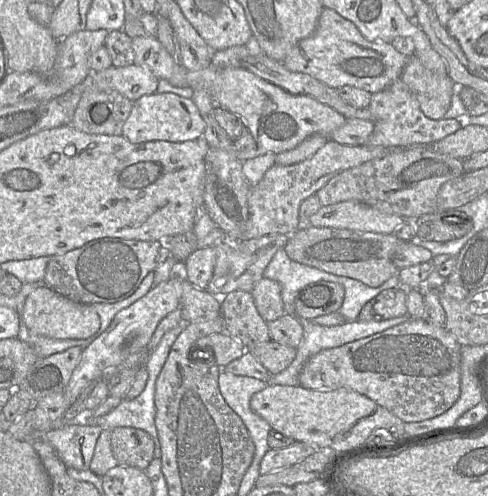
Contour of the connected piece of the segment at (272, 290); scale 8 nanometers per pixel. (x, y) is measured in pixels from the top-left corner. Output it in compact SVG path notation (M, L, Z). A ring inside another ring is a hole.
M263 277L250 293L260 316L266 322L274 321L286 313L278 282Z

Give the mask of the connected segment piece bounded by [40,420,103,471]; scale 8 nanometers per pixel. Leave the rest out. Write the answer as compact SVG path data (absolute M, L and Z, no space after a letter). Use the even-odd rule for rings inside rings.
M83 420L76 423L69 423L62 427L56 427L43 433L40 439L52 446L67 468L83 471L89 470L97 440L103 429L88 423L88 420Z

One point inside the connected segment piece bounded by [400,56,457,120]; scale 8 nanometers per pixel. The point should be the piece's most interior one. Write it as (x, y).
(434, 92)

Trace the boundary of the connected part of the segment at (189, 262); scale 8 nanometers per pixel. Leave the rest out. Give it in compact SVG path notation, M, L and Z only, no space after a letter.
M216 246L199 247L183 263L177 262L176 275L197 288L206 289L213 276L216 257Z

